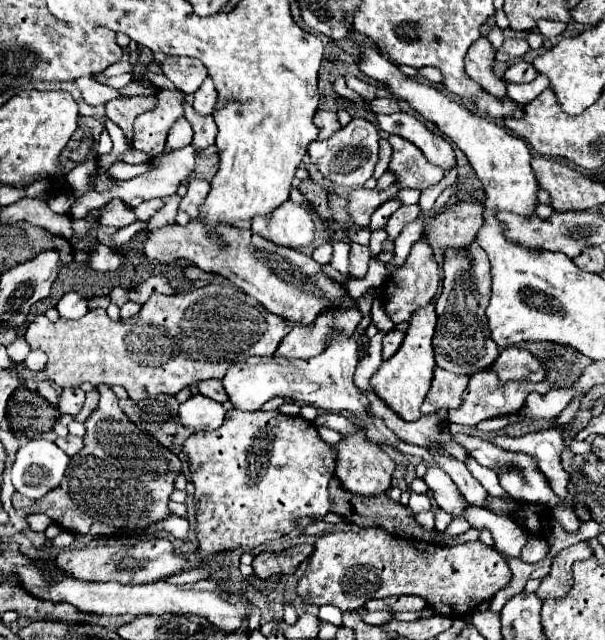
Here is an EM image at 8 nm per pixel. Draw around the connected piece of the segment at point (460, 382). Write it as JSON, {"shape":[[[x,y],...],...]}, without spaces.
{"shape":[[[444,369],[434,371],[432,387],[426,393],[426,399],[422,403],[422,413],[430,415],[438,409],[454,409],[460,403],[460,395],[468,385],[466,375],[454,375]]]}

